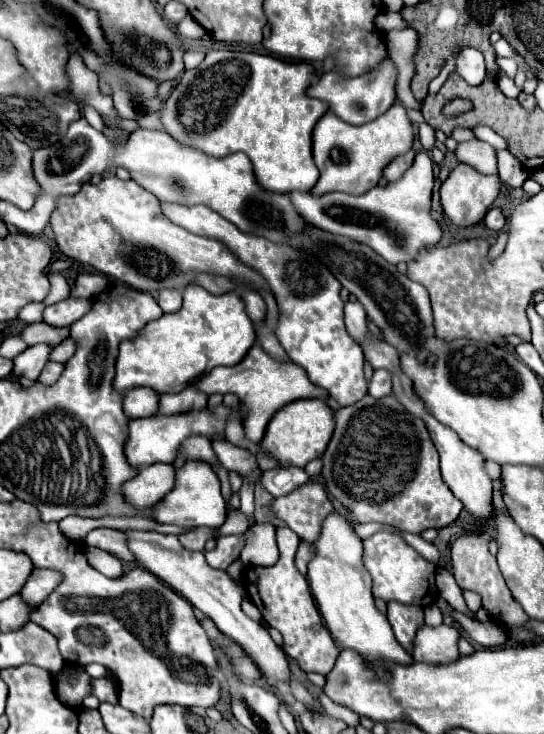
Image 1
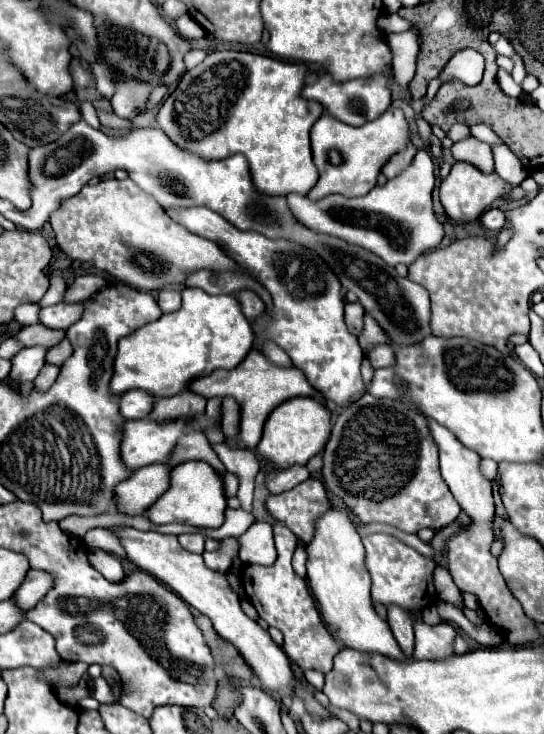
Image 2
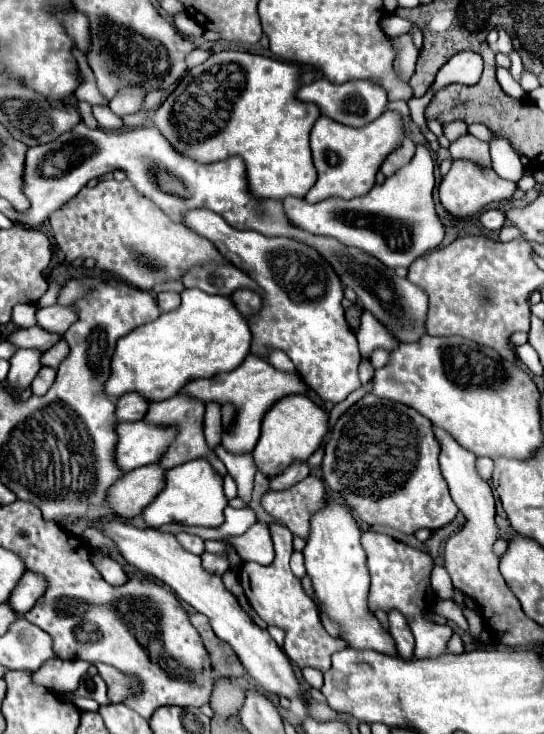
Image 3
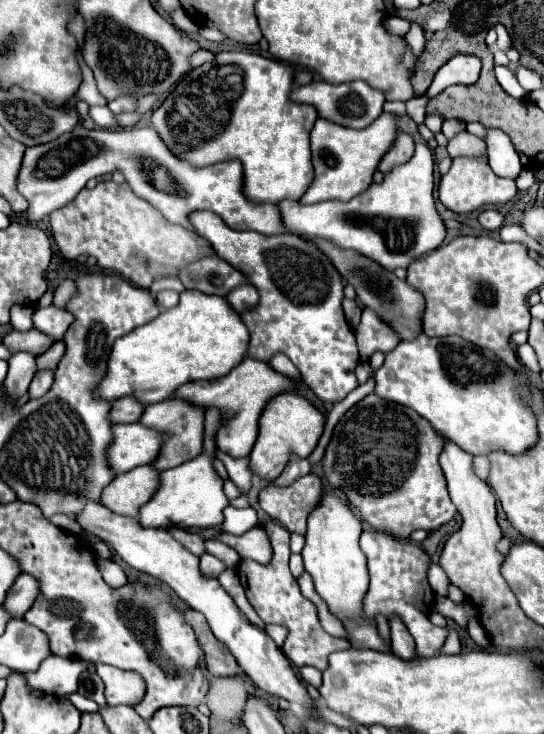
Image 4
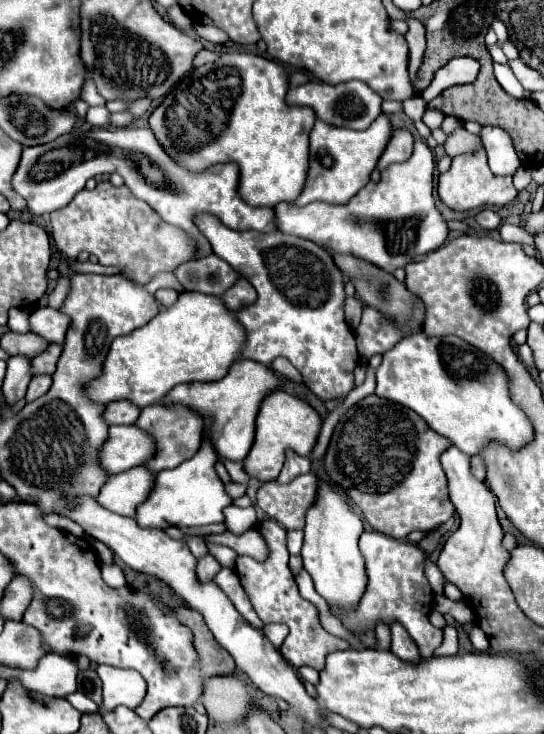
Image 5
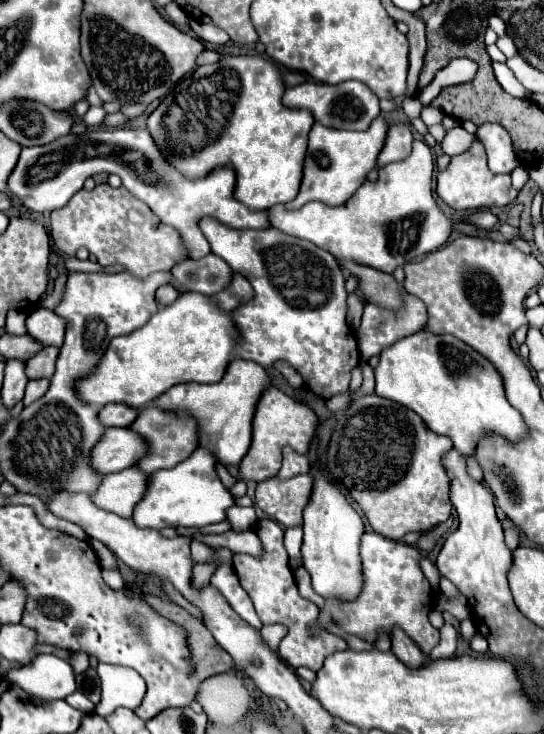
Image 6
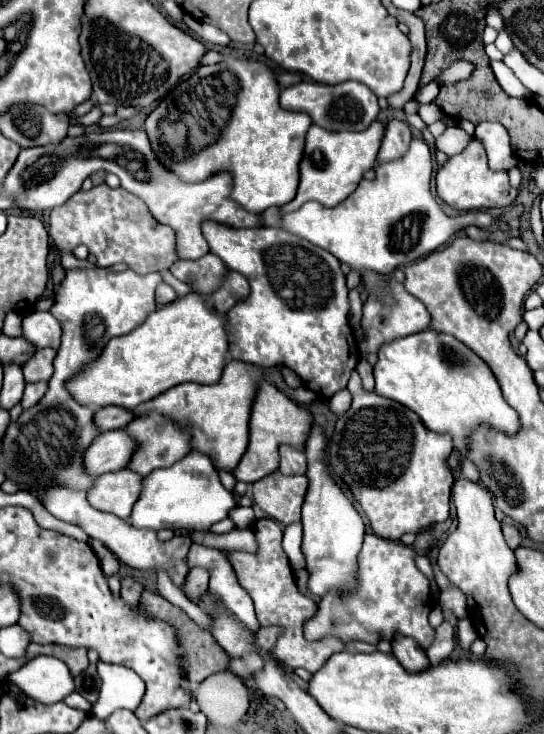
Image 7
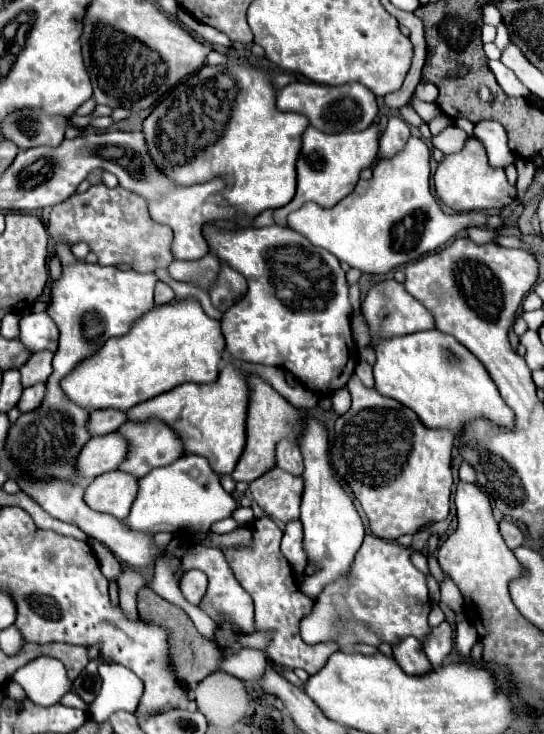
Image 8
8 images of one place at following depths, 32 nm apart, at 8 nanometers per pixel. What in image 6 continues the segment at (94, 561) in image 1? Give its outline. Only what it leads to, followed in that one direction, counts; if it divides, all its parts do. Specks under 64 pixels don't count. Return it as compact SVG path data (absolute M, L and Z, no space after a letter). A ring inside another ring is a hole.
M102 570L102 576L104 576L104 582L112 590L120 590L124 586L124 580L122 580L122 576L120 576L118 570Z

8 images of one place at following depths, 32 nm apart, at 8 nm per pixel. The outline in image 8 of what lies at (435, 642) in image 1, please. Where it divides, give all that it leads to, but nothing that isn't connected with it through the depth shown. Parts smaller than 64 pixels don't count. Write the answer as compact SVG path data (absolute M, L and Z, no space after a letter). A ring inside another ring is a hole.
M366 536L350 572L328 584L314 600L310 614L300 620L300 636L306 644L336 642L340 650L348 650L354 644L380 646L386 642L394 646L408 636L424 640L426 632L430 632L428 612L426 576L412 566L410 548L378 536Z

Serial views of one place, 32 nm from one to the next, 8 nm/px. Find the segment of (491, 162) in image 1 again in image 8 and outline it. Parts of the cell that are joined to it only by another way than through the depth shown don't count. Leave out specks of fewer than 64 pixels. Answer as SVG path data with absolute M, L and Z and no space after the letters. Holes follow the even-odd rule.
M448 126L438 136L432 138L432 144L434 144L434 148L442 150L444 154L452 154L464 146L466 138L468 138L468 134L464 130L456 128L456 126Z

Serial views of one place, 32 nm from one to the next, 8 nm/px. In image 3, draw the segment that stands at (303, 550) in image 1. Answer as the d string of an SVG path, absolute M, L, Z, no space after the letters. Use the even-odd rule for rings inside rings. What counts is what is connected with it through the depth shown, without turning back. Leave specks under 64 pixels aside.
M293 552L290 559L290 567L293 574L302 578L304 574L306 574L306 570L304 570L304 558L302 558L302 552Z

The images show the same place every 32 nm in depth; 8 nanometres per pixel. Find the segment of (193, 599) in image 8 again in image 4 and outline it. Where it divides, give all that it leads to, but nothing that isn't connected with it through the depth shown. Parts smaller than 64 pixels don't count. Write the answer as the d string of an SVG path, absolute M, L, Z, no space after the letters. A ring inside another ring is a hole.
M204 554L204 556L200 558L200 572L202 572L202 576L206 576L206 578L216 578L224 568L226 568L226 566L224 566L218 558L214 558L214 556L210 556L210 554Z

